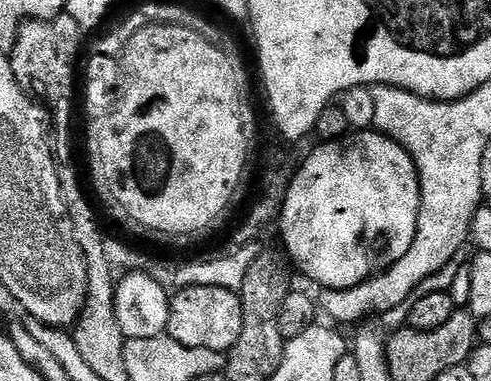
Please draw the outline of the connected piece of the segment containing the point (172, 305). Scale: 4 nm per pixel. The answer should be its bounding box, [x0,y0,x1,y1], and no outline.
[168,286,243,354]

